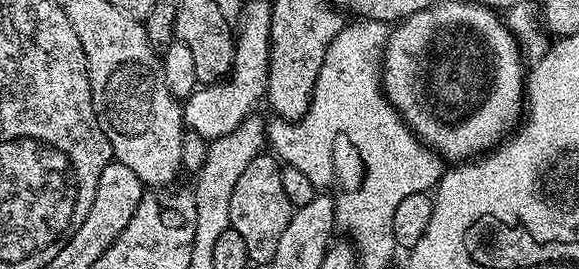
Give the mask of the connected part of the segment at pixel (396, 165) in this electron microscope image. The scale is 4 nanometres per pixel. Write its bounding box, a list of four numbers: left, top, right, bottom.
[266,18,420,233]

